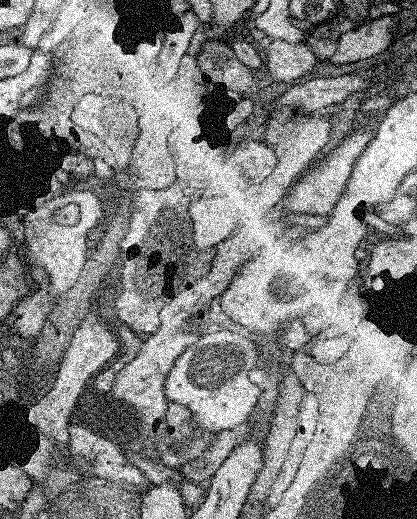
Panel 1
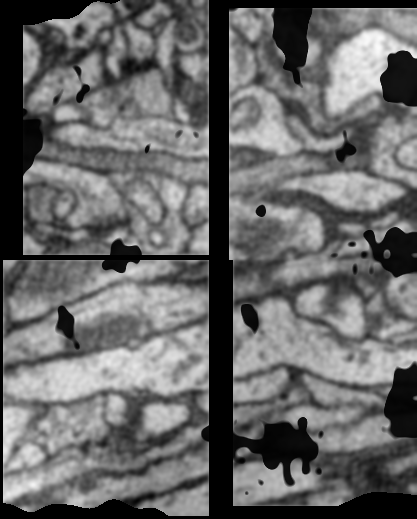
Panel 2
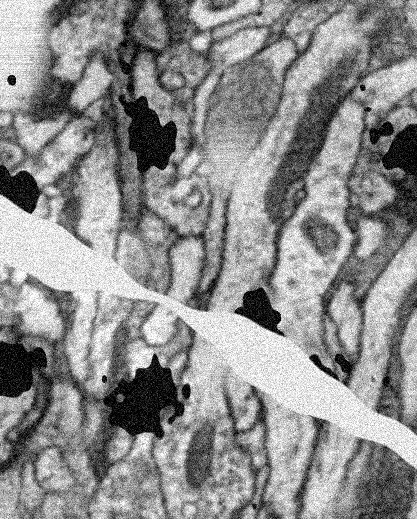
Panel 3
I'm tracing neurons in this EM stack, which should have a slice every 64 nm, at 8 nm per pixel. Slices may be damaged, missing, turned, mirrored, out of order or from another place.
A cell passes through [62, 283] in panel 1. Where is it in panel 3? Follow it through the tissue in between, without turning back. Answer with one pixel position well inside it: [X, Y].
[38, 316]

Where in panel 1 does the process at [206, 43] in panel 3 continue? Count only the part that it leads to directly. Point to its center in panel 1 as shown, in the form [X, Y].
[274, 22]

